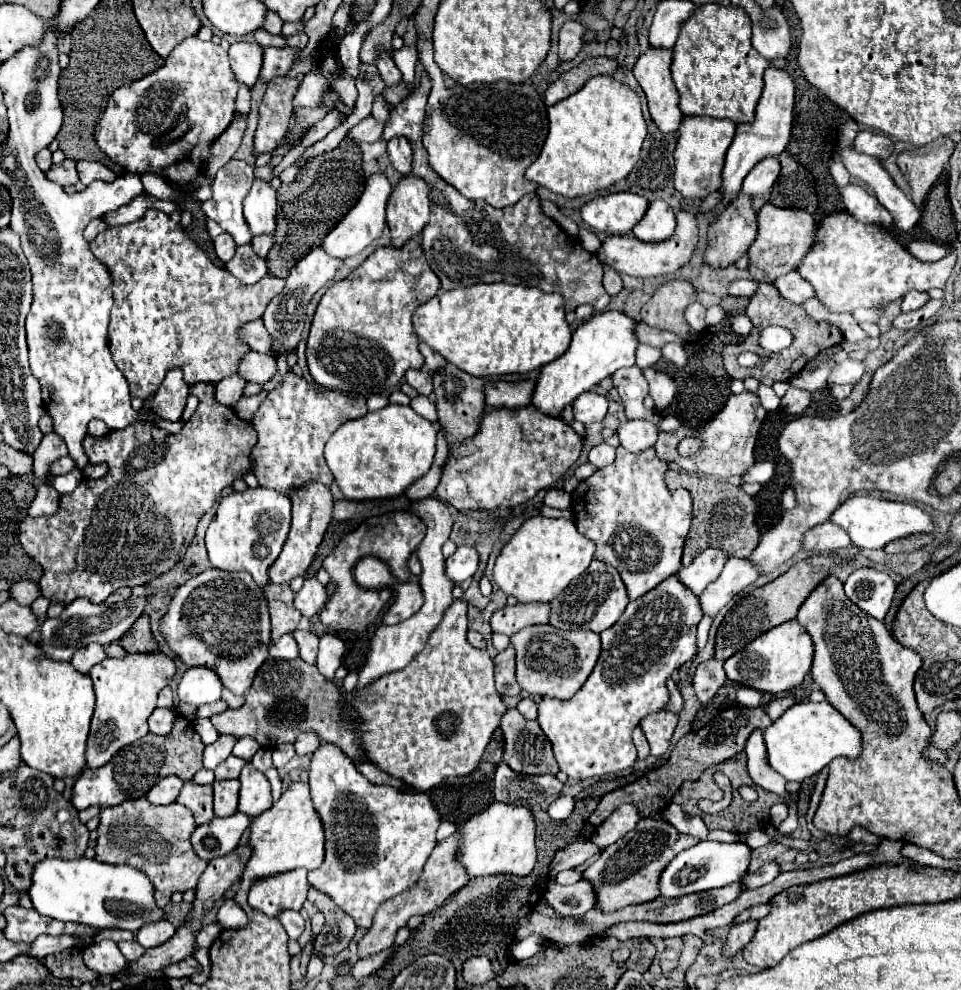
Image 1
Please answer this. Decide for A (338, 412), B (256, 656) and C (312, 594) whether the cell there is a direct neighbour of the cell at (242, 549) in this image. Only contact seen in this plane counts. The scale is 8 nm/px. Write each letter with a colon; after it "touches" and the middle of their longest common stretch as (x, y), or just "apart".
A: touches (273, 490)
B: touches (238, 571)
C: apart

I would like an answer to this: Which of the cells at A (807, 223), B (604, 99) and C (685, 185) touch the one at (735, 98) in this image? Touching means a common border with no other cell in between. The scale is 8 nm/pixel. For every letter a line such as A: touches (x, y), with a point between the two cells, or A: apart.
A: apart
B: apart
C: touches (712, 117)

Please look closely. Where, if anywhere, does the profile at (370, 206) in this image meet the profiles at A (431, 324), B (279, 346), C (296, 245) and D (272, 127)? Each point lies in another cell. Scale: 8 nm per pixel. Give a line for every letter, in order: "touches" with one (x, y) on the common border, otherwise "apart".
A: apart
B: touches (330, 255)
C: touches (348, 211)
D: apart

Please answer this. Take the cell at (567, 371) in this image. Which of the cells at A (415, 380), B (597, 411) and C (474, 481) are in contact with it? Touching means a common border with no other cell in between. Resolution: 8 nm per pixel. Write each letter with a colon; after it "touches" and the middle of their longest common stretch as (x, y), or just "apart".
A: apart
B: touches (580, 395)
C: touches (545, 413)

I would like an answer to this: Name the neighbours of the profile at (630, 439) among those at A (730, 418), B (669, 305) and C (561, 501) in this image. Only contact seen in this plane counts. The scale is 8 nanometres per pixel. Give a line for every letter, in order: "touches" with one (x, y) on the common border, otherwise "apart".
A: touches (656, 438)
B: apart
C: apart

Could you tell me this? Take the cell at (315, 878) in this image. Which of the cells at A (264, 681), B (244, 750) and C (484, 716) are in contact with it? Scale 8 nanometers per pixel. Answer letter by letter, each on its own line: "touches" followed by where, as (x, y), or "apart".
A: touches (342, 750)
B: apart
C: touches (416, 791)

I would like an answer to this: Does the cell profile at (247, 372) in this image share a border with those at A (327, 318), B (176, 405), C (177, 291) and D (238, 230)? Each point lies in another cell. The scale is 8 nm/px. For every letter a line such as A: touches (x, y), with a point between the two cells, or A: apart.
A: apart
B: apart
C: touches (239, 360)
D: apart

